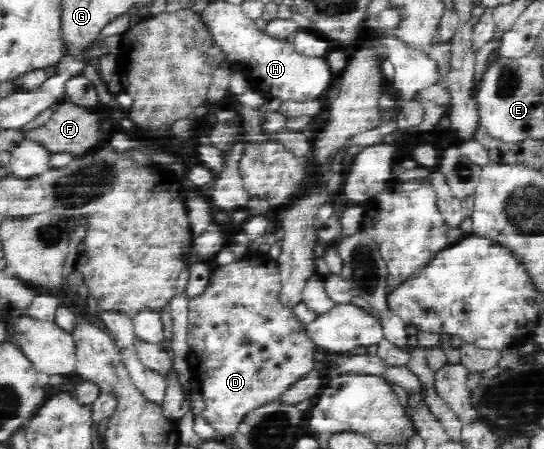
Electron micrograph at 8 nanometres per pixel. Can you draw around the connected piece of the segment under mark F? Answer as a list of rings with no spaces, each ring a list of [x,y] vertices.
[[[66,100],[54,107],[54,113],[47,123],[23,133],[23,139],[41,145],[50,155],[69,153],[72,157],[78,158],[101,146],[98,142],[101,136],[99,129],[100,122],[96,110],[87,109]]]

